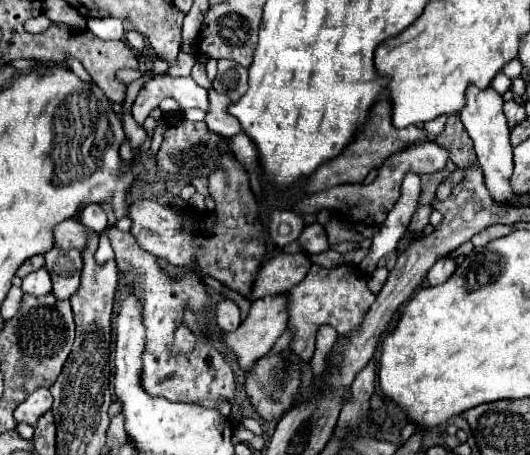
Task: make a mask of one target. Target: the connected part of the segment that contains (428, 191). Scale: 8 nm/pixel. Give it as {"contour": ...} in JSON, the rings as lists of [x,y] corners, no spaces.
{"contour":[[[449,160],[447,162],[447,168],[445,170],[439,170],[439,174],[423,174],[421,176],[421,196],[419,196],[419,206],[425,206],[425,204],[431,204],[431,200],[433,200],[433,196],[435,196],[435,190],[437,190],[437,186],[443,182],[443,174],[449,170],[449,172],[453,172],[457,166]]]}

